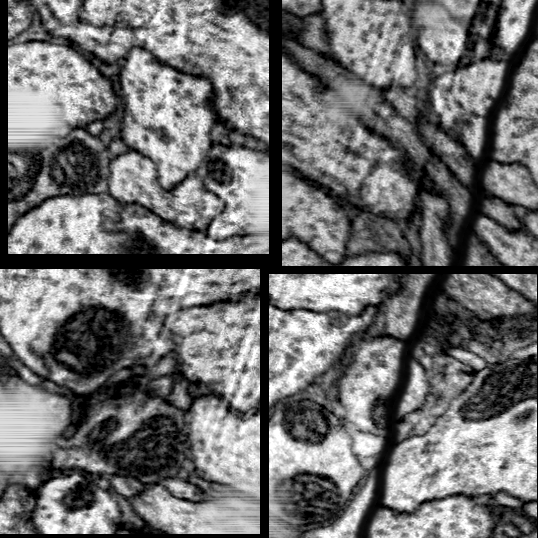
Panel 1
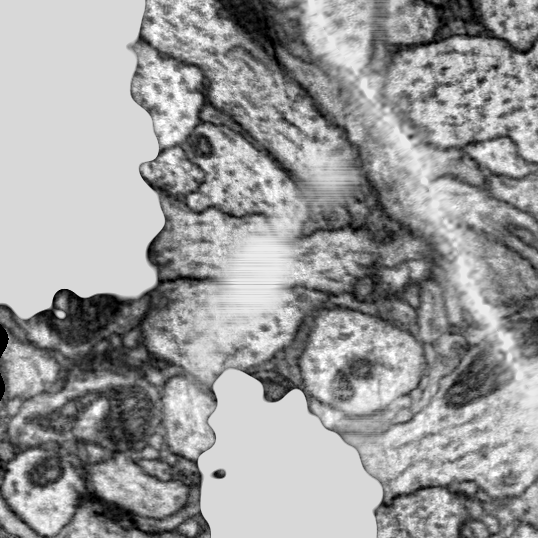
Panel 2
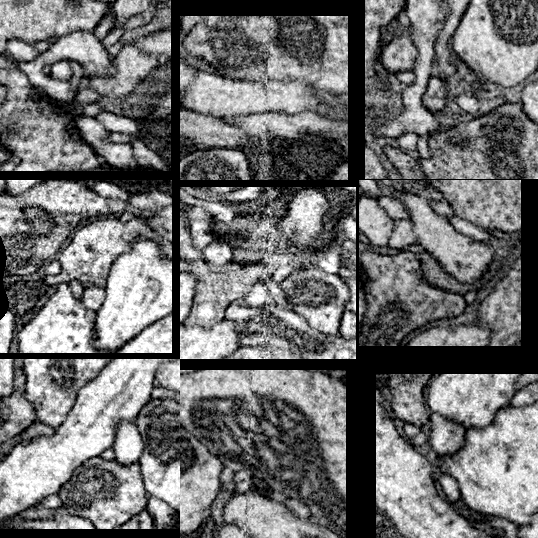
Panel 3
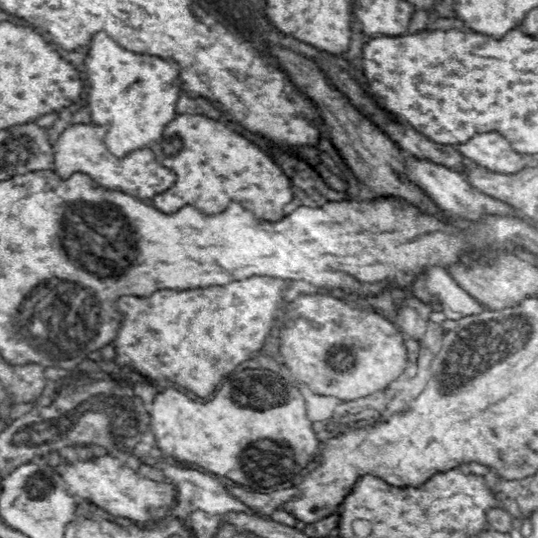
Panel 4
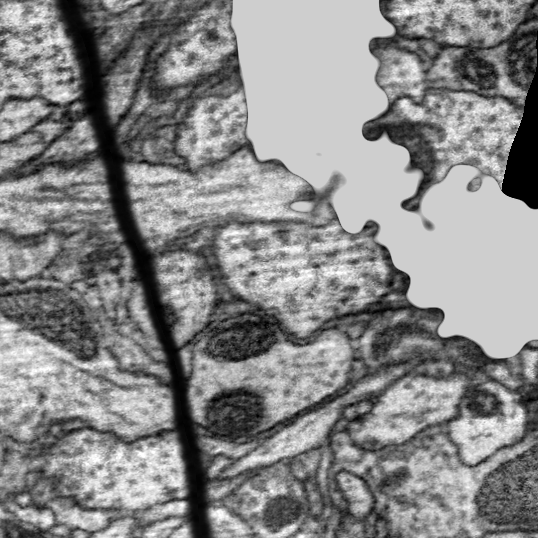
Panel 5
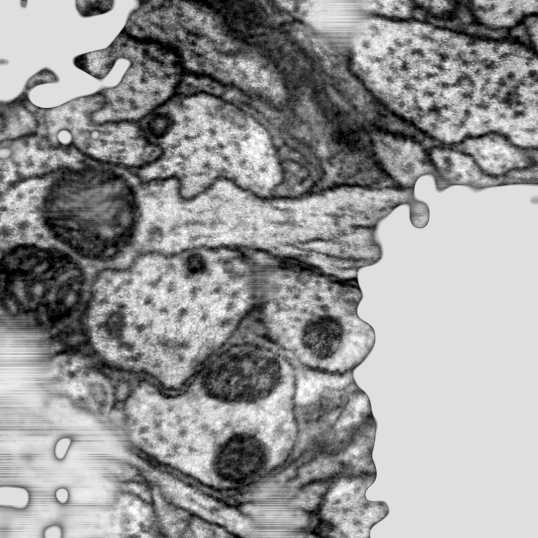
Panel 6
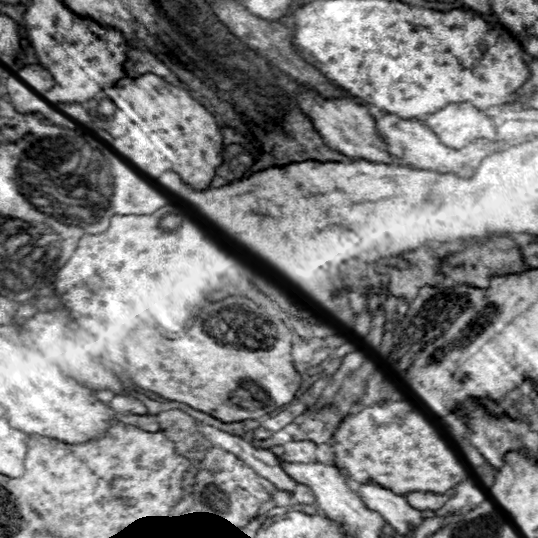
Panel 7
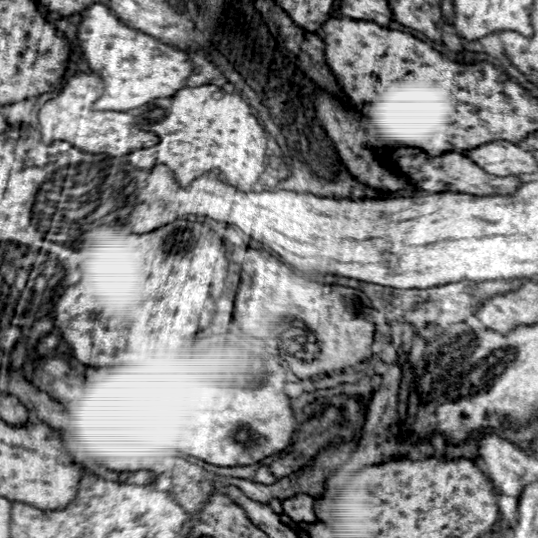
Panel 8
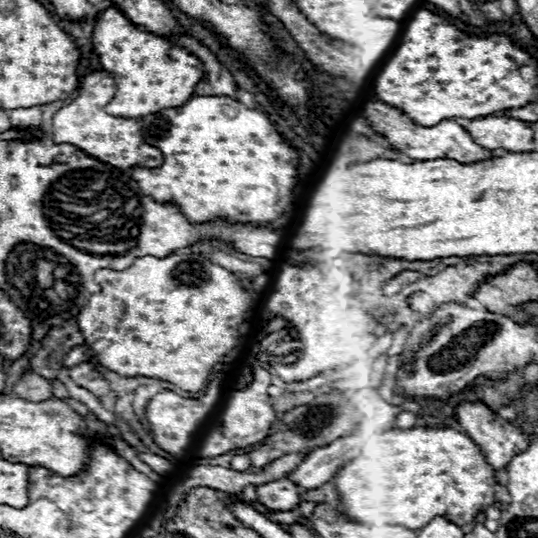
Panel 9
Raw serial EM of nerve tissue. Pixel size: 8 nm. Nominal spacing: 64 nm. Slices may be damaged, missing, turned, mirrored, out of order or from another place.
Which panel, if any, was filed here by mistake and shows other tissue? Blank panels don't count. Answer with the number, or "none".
3

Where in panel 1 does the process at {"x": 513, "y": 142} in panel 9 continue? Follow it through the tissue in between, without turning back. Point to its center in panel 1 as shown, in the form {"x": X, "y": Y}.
{"x": 513, "y": 184}

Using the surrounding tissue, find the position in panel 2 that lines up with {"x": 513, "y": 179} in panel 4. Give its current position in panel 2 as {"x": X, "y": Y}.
{"x": 520, "y": 184}

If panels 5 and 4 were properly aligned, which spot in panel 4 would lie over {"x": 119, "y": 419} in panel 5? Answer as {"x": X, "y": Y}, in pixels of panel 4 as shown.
{"x": 425, "y": 464}

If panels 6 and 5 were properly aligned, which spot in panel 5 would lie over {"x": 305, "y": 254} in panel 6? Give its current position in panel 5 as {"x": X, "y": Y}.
{"x": 164, "y": 233}

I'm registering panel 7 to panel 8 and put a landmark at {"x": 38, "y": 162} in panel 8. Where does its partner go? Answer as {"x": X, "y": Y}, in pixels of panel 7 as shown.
{"x": 12, "y": 133}

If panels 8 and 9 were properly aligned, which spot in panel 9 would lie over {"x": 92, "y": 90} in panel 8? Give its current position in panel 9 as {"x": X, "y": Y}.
{"x": 106, "y": 96}

